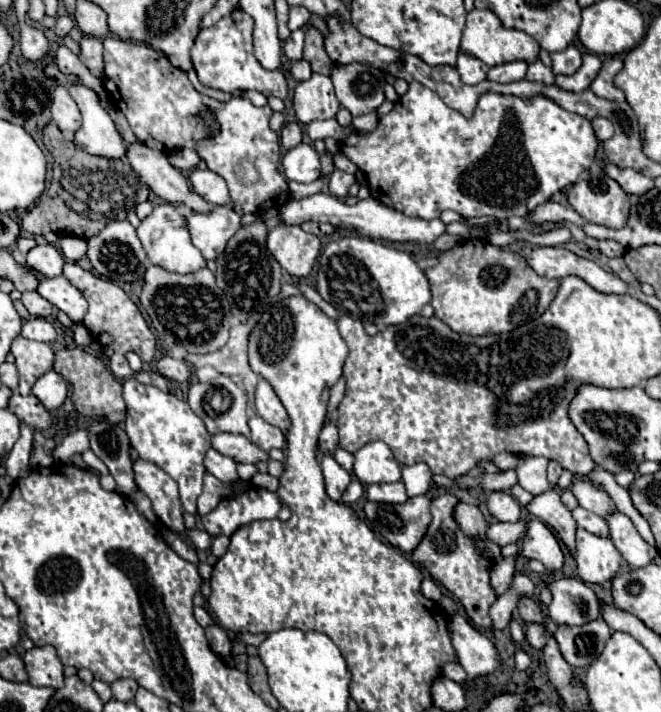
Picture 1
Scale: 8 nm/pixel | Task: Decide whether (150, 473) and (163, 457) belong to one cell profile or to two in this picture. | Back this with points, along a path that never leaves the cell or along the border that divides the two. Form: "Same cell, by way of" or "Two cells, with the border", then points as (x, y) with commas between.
Two cells, with the border (136, 457), (156, 464), (158, 468), (161, 468), (170, 478), (176, 481), (185, 513)

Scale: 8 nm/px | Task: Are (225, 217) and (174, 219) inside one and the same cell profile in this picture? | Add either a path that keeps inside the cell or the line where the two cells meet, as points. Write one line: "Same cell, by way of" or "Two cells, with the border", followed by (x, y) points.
Two cells, with the border (189, 211), (185, 219), (186, 228), (190, 233), (192, 244), (202, 253), (202, 256), (207, 261)

